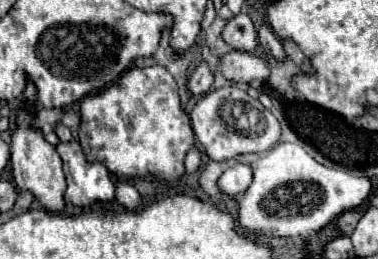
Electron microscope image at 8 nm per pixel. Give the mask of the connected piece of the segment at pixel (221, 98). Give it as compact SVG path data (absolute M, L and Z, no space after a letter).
M235 85L221 87L201 97L191 111L191 127L211 161L229 161L245 153L267 151L279 143L281 137L277 117Z

